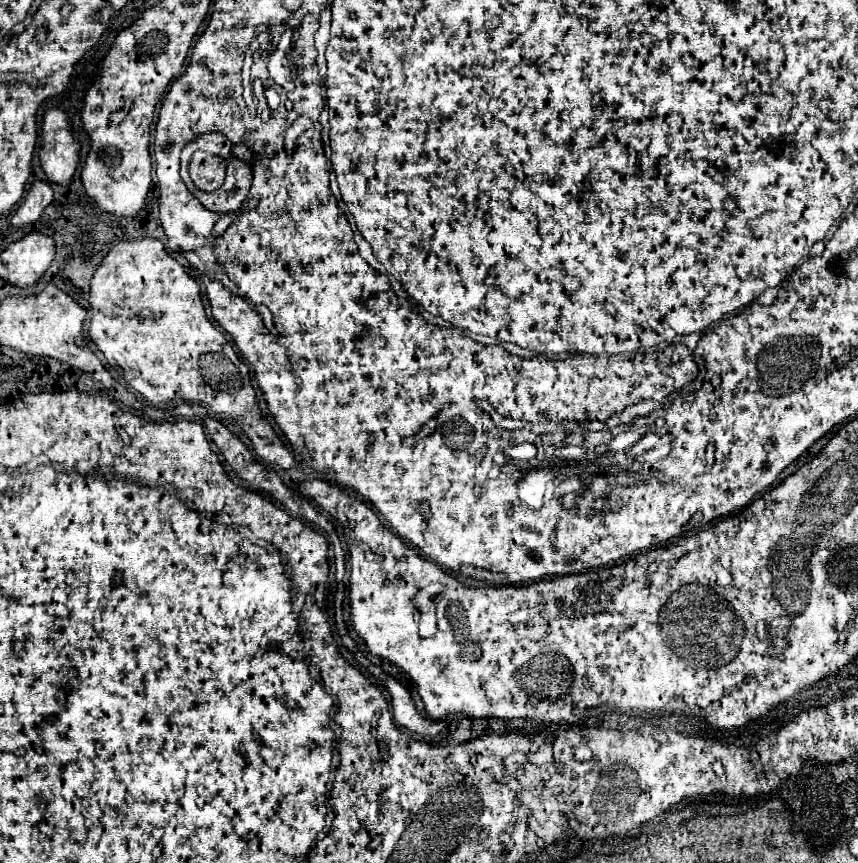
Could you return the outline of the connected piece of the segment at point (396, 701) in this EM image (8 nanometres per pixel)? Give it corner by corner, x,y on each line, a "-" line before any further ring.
386,678
384,680
384,688
390,692
392,696
392,712
394,712
394,720
404,726
406,730
410,730
412,734
418,734
422,738
432,738
436,736
438,732
442,732
446,728
444,722
430,722
426,718
422,718
412,700
410,700
410,694
408,690
396,682
394,678

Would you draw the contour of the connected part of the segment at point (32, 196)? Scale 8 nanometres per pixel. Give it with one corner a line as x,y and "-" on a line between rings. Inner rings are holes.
36,180
32,182
28,194
24,196
22,204
18,206
18,210
12,216
12,226
24,226
24,224
34,224
42,210
52,202
52,188
48,182
44,180

